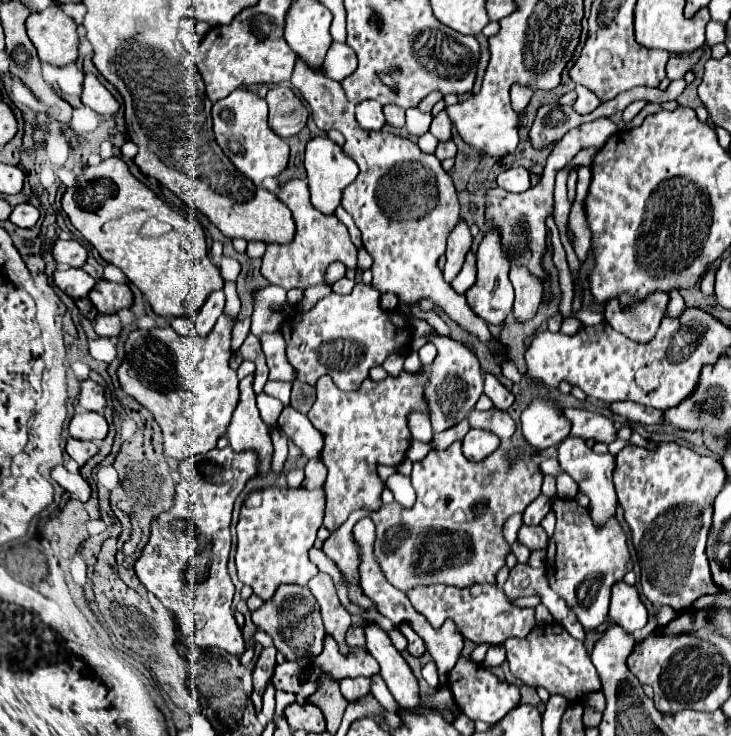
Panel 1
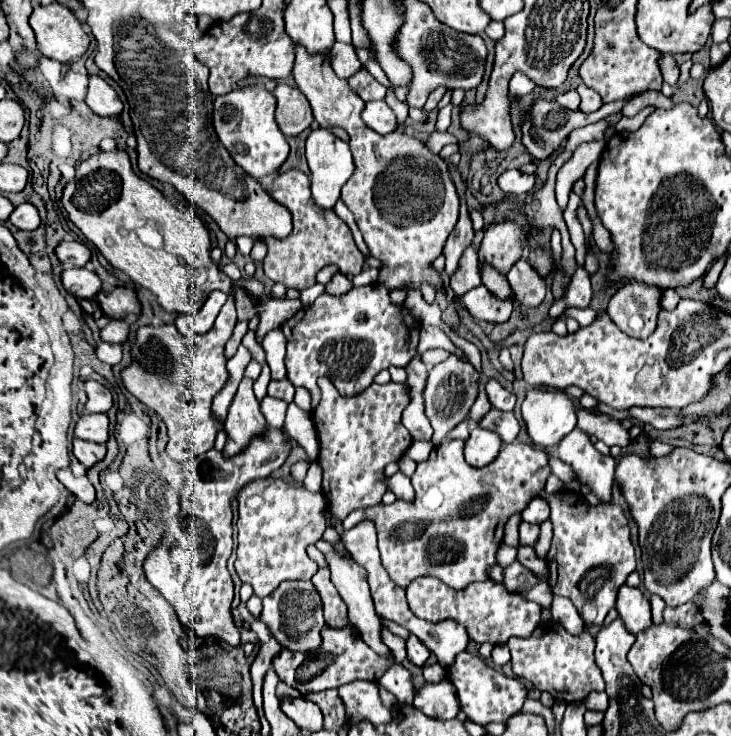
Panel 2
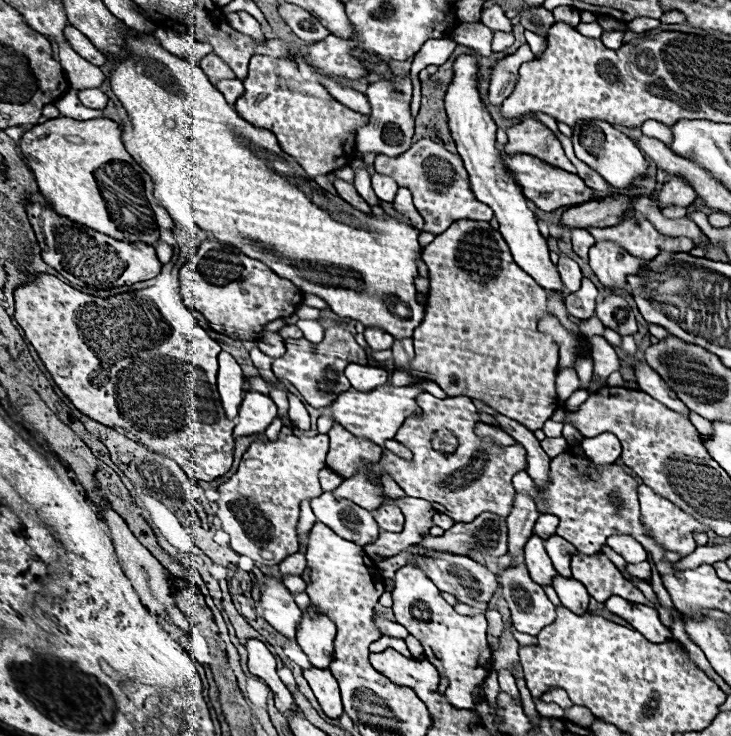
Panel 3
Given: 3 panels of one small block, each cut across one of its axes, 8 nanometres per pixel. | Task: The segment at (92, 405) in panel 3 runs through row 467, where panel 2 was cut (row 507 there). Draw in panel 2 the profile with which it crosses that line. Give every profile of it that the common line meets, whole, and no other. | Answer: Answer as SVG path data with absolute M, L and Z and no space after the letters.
M278 428L268 430L268 440L252 440L252 444L238 456L224 456L216 448L204 456L182 464L184 486L180 494L180 524L182 528L166 526L160 544L144 560L146 580L164 596L174 608L178 620L200 638L214 638L232 648L240 646L240 632L234 622L230 604L234 598L234 584L226 570L232 552L232 498L250 480L266 478L278 470L288 458L290 444L282 438Z

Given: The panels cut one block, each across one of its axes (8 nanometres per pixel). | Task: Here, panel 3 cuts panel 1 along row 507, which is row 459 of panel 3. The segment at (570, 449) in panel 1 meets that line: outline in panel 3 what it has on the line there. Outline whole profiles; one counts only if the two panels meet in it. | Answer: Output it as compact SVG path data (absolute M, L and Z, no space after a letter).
M604 432L596 438L584 438L582 440L582 450L584 454L598 466L610 466L620 458L620 442L616 436L612 436L610 432Z

